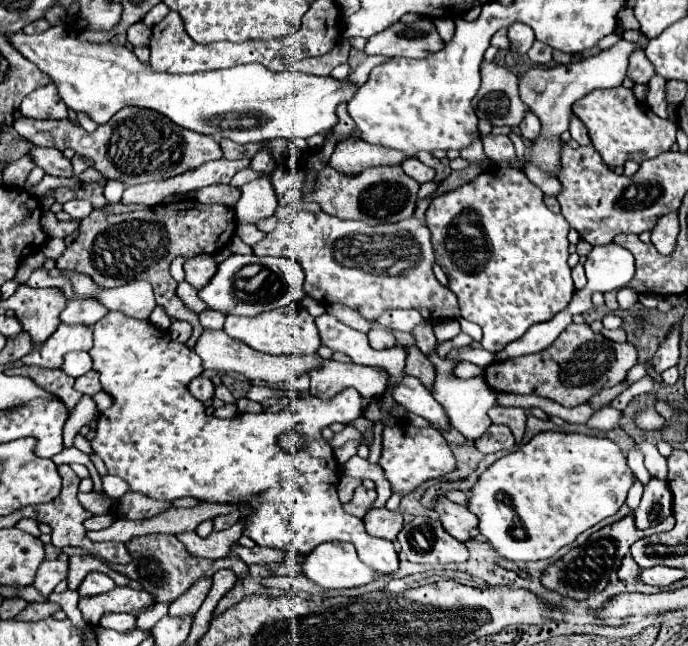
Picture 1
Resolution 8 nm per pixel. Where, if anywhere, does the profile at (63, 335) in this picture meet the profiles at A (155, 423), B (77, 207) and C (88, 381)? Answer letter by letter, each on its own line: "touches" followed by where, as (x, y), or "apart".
A: touches (92, 339)
B: apart
C: apart

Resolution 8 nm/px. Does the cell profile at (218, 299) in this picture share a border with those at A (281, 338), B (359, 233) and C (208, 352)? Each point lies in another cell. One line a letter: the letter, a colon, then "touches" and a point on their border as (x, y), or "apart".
A: touches (263, 312)
B: touches (280, 257)
C: apart

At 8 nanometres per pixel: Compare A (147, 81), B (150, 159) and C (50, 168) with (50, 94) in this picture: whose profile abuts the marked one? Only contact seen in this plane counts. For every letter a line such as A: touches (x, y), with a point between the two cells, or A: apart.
A: touches (59, 95)
B: touches (43, 119)
C: apart

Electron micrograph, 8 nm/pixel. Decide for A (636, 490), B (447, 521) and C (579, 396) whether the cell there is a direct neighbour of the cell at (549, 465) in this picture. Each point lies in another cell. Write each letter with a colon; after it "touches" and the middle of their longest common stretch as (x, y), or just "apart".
A: touches (629, 489)
B: touches (475, 515)
C: apart

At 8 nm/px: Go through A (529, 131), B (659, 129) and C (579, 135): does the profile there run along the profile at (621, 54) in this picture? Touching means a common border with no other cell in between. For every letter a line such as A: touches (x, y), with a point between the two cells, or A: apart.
A: touches (539, 123)
B: touches (591, 91)
C: touches (569, 121)

